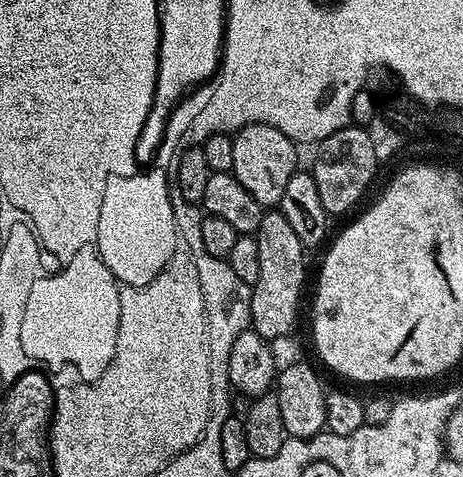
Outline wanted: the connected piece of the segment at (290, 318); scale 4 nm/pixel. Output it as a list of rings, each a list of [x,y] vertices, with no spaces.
[[[281,211],[263,212],[256,236],[260,247],[260,275],[250,291],[250,323],[254,332],[274,343],[277,337],[288,336],[298,321],[298,304],[306,285],[308,249],[300,243],[300,235],[296,235]]]

